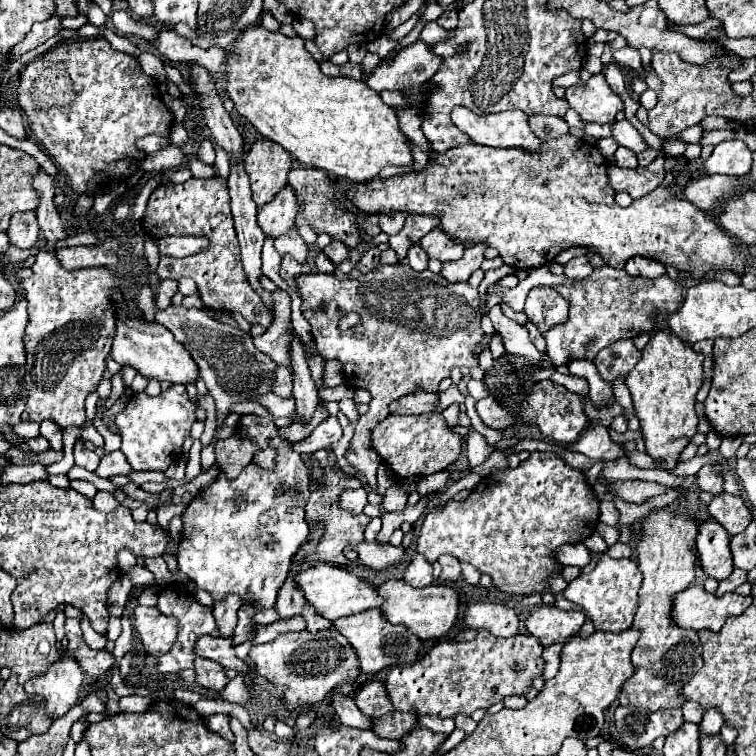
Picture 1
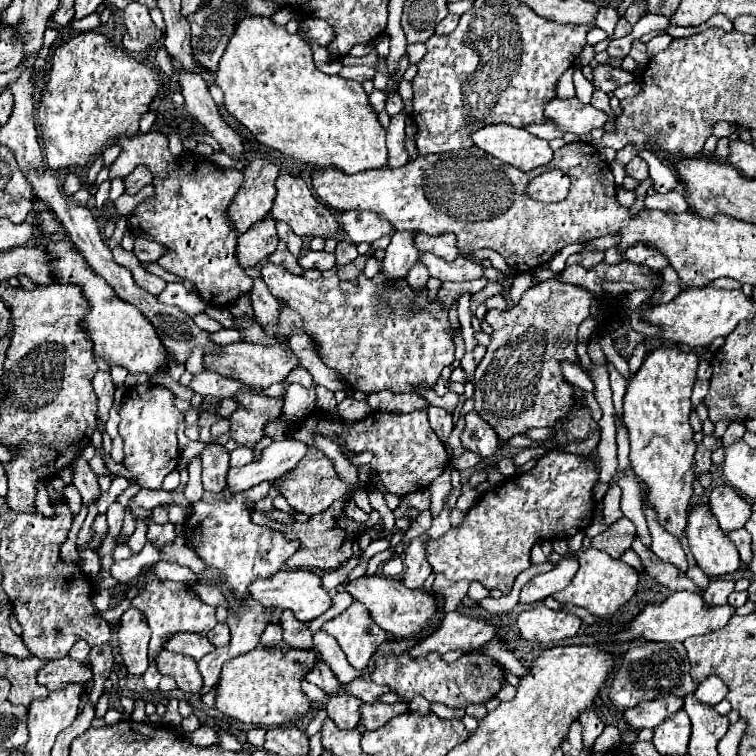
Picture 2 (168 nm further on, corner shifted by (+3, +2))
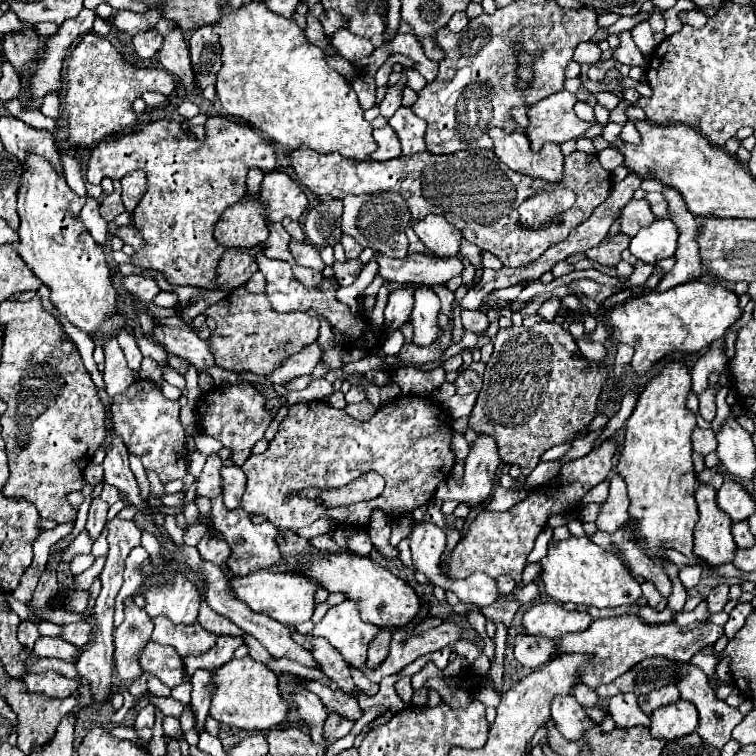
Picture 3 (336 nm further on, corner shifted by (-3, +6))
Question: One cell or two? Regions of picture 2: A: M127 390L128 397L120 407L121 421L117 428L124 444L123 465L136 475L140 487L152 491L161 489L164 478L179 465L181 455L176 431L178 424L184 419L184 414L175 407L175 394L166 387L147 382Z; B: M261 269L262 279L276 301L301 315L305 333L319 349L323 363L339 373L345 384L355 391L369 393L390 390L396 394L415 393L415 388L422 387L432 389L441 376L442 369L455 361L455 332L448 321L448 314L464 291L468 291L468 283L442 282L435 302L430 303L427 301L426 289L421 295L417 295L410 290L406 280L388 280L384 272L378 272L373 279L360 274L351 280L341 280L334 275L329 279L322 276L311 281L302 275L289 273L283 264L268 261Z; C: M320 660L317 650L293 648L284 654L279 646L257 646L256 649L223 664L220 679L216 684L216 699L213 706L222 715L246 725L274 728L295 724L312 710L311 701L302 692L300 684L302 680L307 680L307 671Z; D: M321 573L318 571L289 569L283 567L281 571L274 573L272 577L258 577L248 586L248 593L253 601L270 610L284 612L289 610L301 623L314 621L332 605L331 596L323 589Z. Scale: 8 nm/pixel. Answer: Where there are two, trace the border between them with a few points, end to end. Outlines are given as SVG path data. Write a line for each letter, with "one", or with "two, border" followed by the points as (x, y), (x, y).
A: one
B: one
C: one
D: one

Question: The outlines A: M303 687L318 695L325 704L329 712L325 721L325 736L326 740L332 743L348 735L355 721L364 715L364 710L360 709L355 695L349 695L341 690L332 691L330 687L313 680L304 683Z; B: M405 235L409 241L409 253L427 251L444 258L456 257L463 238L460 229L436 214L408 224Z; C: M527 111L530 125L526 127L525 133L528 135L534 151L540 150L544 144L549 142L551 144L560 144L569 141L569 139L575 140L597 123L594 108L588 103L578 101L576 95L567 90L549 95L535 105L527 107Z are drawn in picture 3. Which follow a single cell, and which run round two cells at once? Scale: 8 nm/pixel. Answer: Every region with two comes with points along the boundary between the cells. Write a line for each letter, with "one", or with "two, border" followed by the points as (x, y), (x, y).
A: two, border (329, 712), (340, 712), (354, 721)
B: two, border (411, 224), (410, 226), (423, 244), (424, 250)
C: two, border (578, 101), (573, 106), (573, 110), (583, 120), (591, 120), (595, 123)

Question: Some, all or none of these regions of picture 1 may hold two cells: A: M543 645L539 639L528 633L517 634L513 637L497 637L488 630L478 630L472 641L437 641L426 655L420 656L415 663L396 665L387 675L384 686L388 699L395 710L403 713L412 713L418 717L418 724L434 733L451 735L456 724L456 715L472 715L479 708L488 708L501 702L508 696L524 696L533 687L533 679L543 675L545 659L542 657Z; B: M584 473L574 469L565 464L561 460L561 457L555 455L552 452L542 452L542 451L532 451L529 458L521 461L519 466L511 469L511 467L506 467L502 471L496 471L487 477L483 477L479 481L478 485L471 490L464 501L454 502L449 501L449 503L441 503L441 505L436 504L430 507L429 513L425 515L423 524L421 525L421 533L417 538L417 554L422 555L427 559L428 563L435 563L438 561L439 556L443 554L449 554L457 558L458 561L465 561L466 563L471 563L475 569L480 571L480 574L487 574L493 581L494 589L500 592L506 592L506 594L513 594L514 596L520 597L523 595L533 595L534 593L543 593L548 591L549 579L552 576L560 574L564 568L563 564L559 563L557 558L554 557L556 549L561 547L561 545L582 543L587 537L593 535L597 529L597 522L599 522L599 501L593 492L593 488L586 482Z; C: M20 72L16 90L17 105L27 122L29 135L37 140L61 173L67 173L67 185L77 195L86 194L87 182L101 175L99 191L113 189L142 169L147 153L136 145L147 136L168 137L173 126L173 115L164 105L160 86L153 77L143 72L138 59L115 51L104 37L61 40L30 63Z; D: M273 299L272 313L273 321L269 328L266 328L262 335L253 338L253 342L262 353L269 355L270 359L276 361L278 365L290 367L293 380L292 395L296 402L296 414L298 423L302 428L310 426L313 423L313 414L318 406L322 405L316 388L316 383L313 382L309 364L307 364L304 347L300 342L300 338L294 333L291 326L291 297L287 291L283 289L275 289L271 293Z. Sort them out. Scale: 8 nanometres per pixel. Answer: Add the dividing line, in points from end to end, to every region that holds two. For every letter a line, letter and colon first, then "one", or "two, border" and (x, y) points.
A: two, border (418, 717), (425, 714), (435, 714), (453, 719)
B: one
C: one
D: two, border (296, 334), (290, 343), (290, 366)

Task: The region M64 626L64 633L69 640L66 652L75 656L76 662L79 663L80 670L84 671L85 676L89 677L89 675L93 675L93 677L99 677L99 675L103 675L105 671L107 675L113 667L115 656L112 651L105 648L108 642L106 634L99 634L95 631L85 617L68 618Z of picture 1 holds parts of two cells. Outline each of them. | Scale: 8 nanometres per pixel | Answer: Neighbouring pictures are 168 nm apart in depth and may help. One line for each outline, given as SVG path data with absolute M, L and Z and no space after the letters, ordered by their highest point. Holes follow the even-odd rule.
M82 617L68 618L65 621L64 633L69 640L66 652L75 656L76 662L79 663L80 670L84 671L85 676L99 677L105 671L107 675L113 667L115 656L107 648L93 650L87 645L81 630L81 621Z
M82 617L81 630L87 645L89 645L91 649L101 650L106 647L108 642L106 634L99 634L95 631L93 626L89 625L89 622L85 617Z

